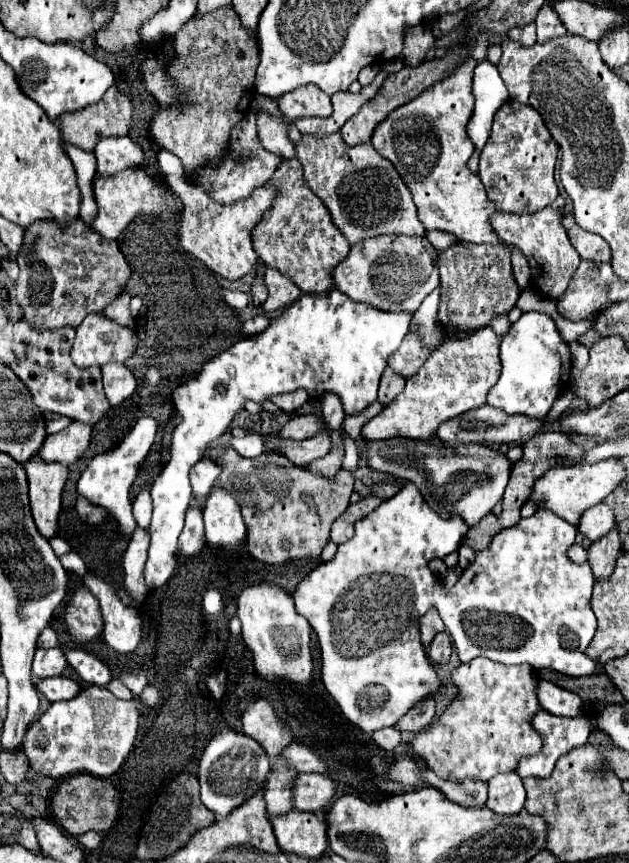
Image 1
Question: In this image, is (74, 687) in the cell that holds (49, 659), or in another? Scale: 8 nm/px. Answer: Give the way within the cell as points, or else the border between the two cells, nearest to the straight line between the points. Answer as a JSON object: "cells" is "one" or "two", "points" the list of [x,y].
{"cells":"two","points":[[36,679],[57,677],[65,674]]}

